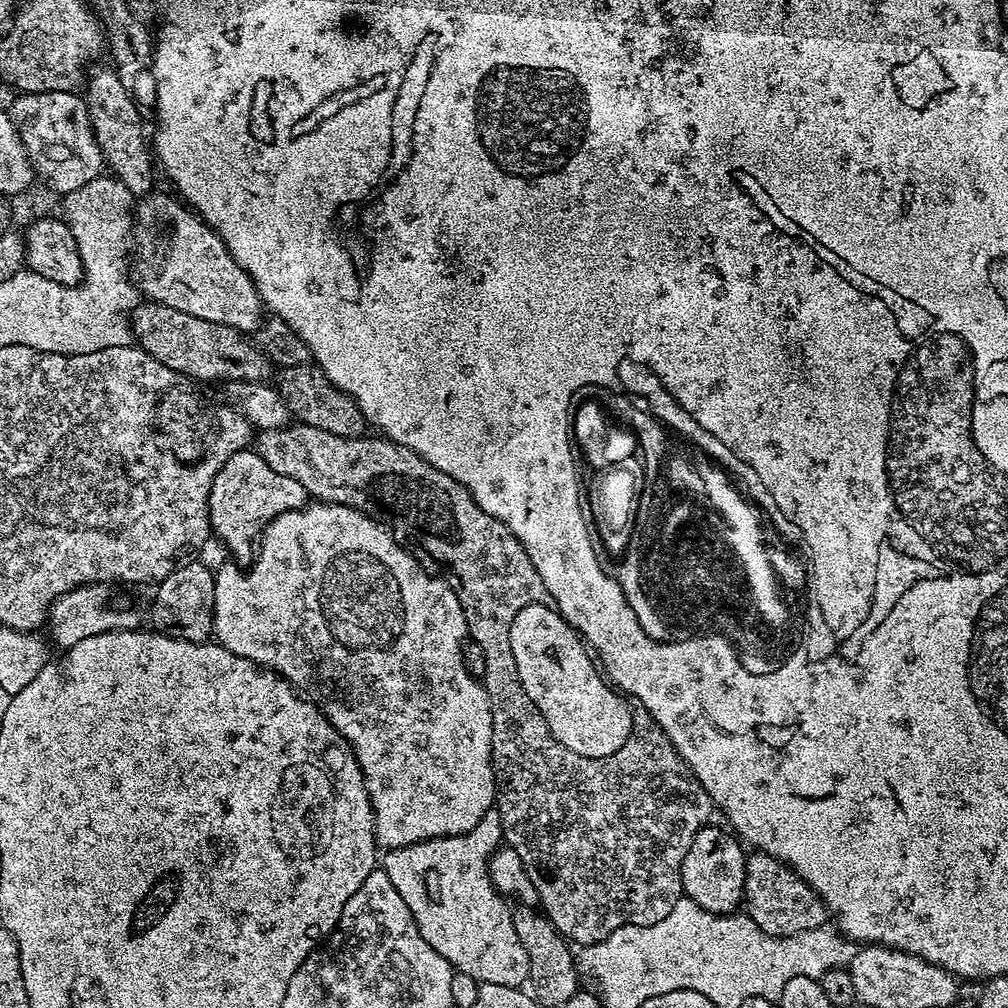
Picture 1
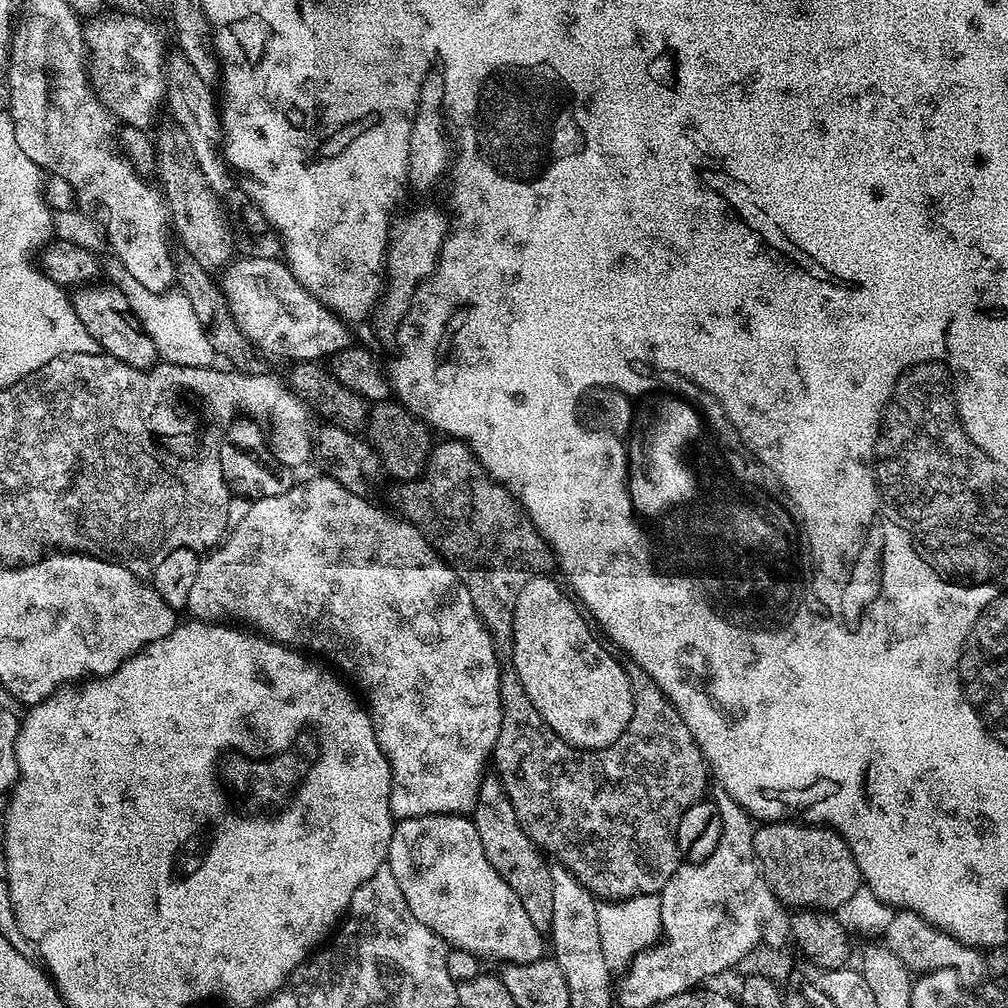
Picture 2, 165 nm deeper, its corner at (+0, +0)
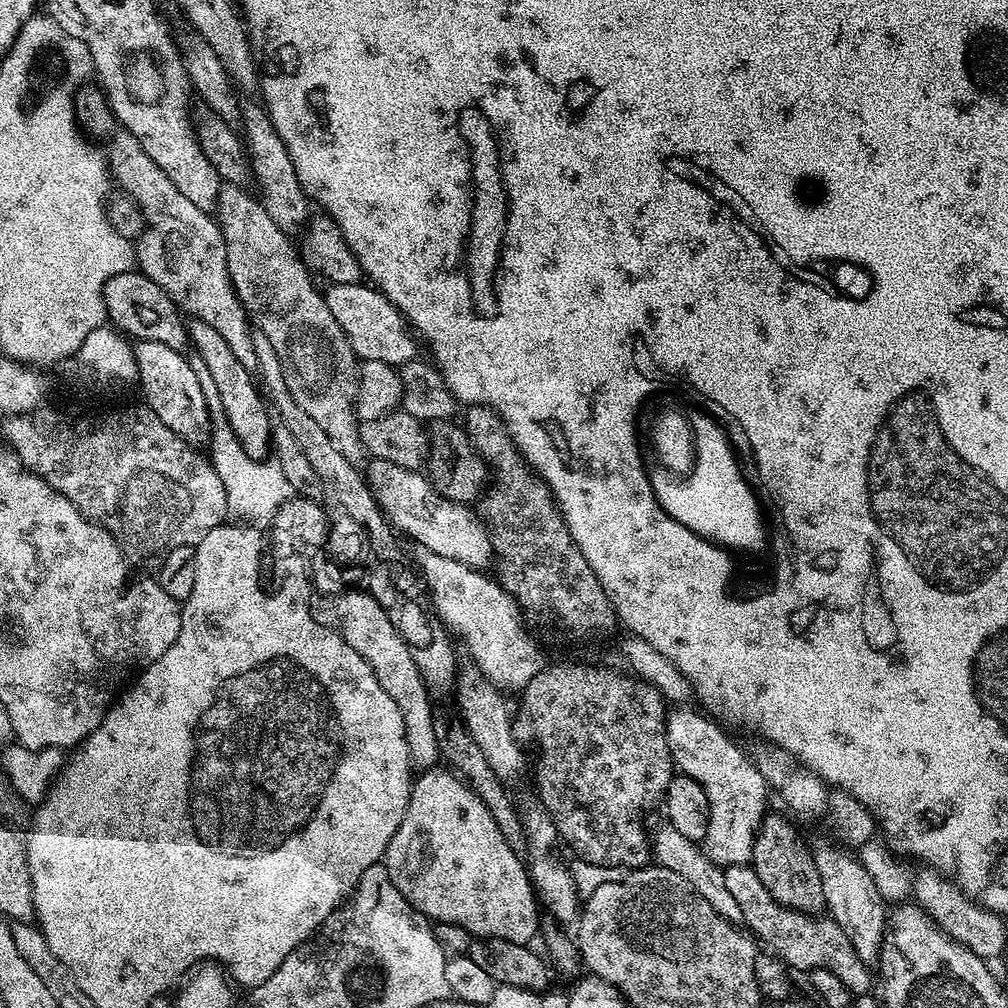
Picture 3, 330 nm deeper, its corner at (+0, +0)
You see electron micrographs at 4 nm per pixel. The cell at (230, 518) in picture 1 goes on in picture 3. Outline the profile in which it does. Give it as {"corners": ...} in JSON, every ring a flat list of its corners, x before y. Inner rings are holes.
{"corners":[[189,319,188,338,195,355,206,362,206,366,213,376,218,389,218,394,222,398,222,410,238,438,238,442,246,454,250,454,255,460,263,460,269,455,270,441,272,439,272,427,268,417,268,404,258,387,257,381,252,381,253,373,238,362,237,355,230,350,229,344,221,334,218,334,209,323,200,319]]}

